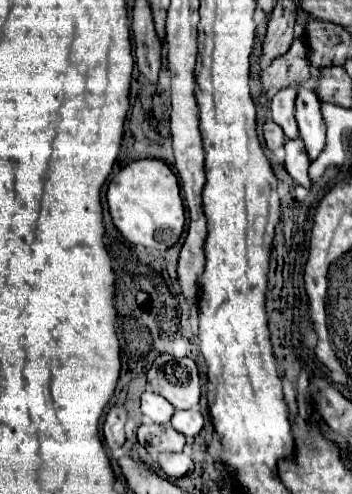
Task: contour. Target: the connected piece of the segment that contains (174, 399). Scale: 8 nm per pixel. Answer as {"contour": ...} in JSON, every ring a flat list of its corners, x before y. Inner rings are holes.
{"contour":[[172,355,156,357,148,371,148,389,168,399,176,409,198,407,200,373,194,359,174,359]]}

